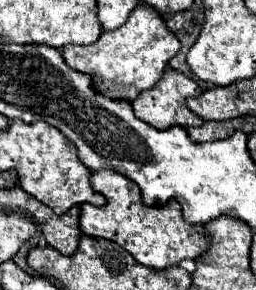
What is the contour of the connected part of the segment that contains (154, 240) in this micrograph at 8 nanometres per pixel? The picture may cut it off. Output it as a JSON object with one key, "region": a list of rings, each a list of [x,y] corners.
{"region":[[[98,170],[90,178],[90,186],[106,198],[106,206],[96,208],[92,204],[80,206],[80,230],[86,236],[104,238],[120,244],[128,250],[136,262],[148,268],[168,268],[178,264],[184,258],[198,258],[208,248],[206,234],[188,224],[182,218],[182,210],[176,200],[170,200],[166,206],[150,208],[142,204],[138,186],[114,170]]]}

